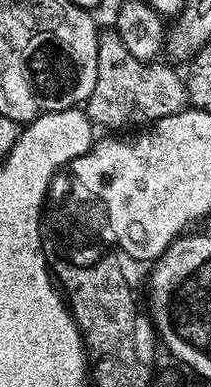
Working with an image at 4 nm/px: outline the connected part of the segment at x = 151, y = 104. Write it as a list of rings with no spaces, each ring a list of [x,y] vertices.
[[[114,29],[99,32],[96,87],[84,107],[95,126],[106,127],[108,131],[122,131],[178,114],[188,106],[186,80],[181,72],[179,74],[174,68],[165,66],[162,61],[144,64],[136,59]]]

